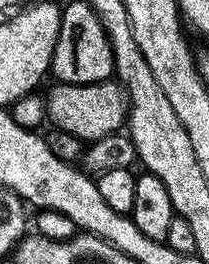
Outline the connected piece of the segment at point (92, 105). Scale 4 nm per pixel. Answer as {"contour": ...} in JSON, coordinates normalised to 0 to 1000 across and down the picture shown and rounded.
{"contour":[[[555,303],[498,307],[469,322],[273,314],[258,326],[258,337],[225,352],[225,394],[234,402],[230,455],[268,485],[321,496],[411,542],[545,519],[603,485],[627,402],[593,333]]]}

